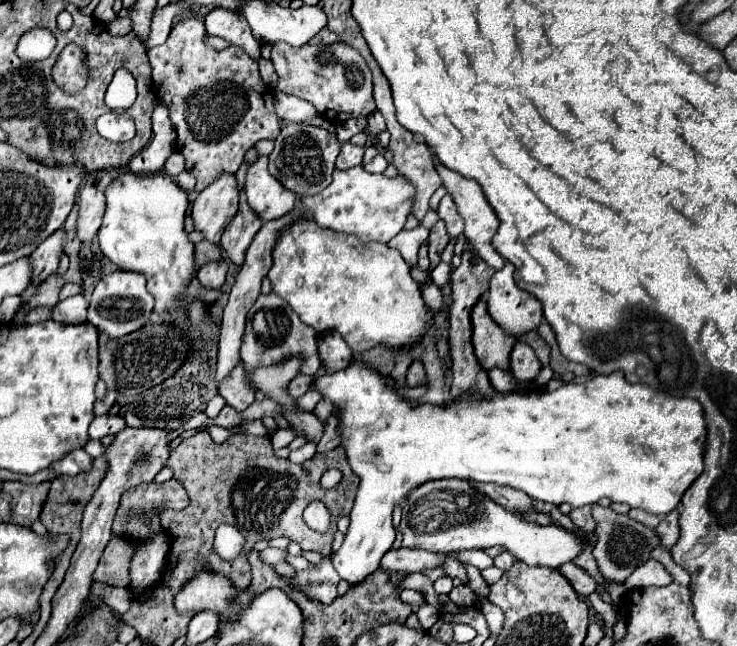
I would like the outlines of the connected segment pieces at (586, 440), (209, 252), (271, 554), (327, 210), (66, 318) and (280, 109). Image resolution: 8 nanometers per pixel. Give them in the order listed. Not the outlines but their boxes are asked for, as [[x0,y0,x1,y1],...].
[[313,363,707,585],[195,241,223,269],[259,549,287,565],[301,165,415,243],[51,295,87,323],[275,93,317,123]]

